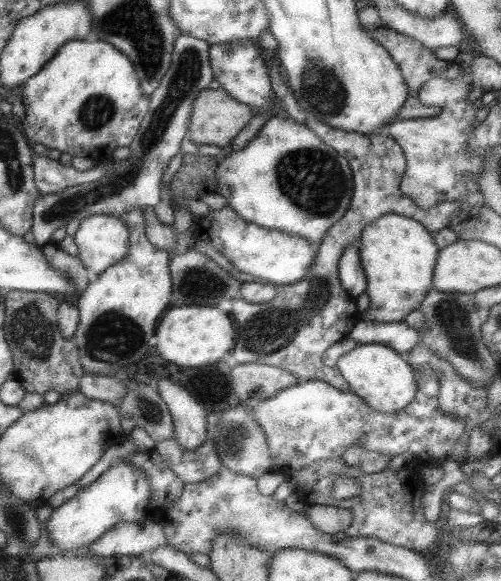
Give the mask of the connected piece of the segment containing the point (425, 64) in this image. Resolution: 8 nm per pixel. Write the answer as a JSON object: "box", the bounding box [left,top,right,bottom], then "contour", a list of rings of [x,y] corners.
{"box":[371,26,462,119],"contour":[[[384,26],[374,29],[374,31],[371,32],[371,35],[377,43],[380,43],[386,48],[386,51],[389,51],[393,61],[398,65],[408,88],[406,101],[397,111],[396,119],[426,119],[440,114],[442,108],[421,104],[421,101],[419,100],[420,88],[423,86],[423,83],[436,77],[448,80],[458,79],[458,76],[462,76],[462,69],[460,69],[458,63],[454,63],[454,61],[442,61],[442,59],[436,58],[431,50],[423,47],[420,43],[414,41],[414,39],[410,39],[410,37],[406,37],[406,35],[400,35],[396,33],[396,31],[392,31]]]}

